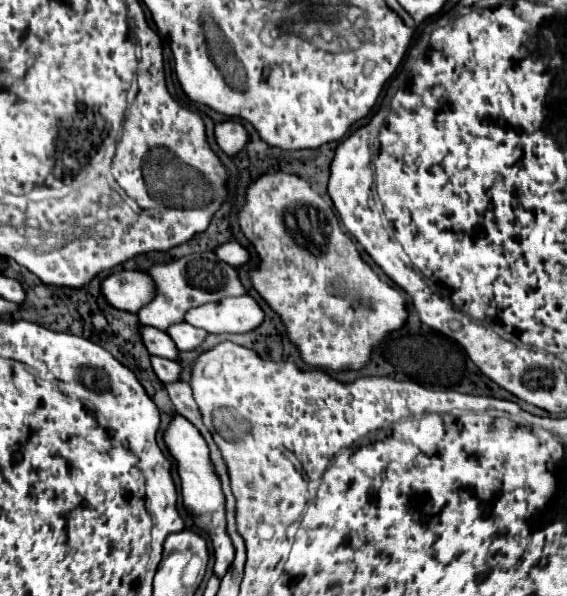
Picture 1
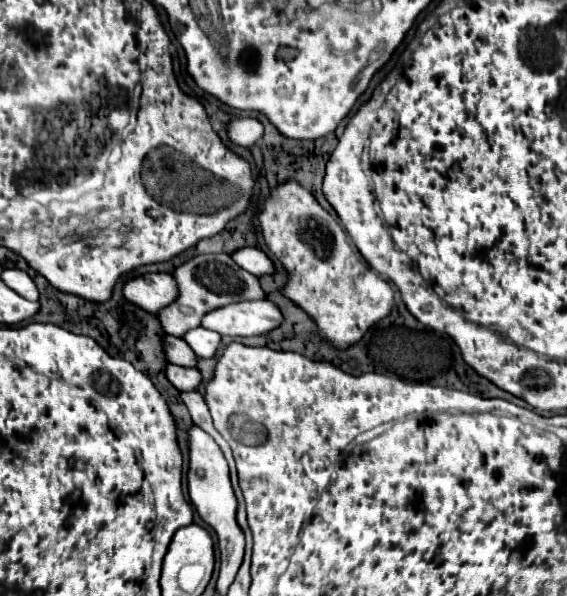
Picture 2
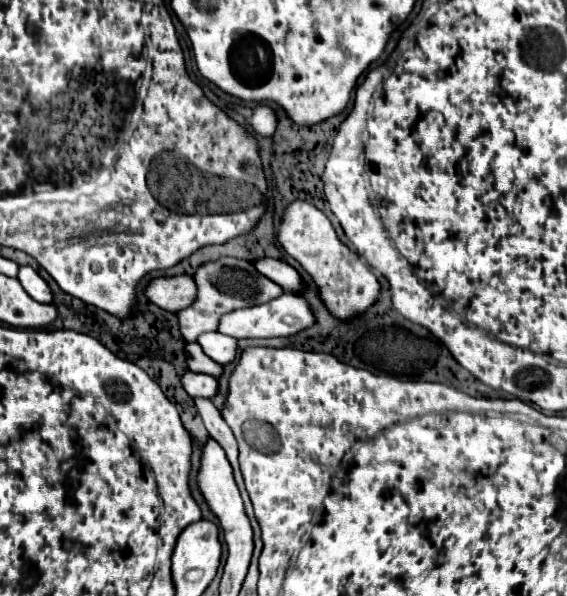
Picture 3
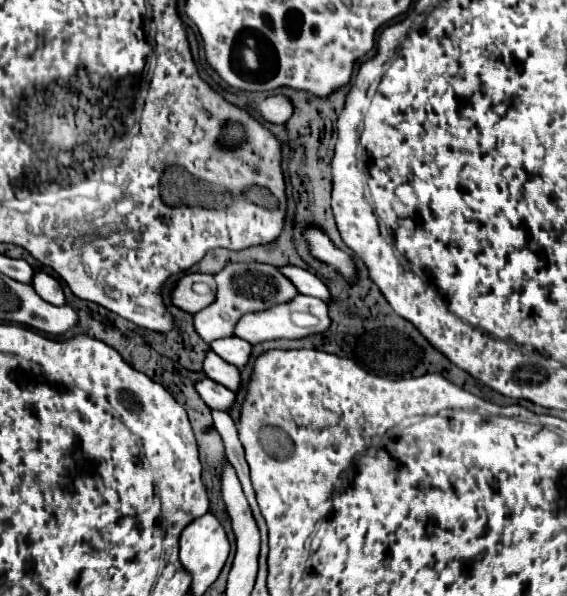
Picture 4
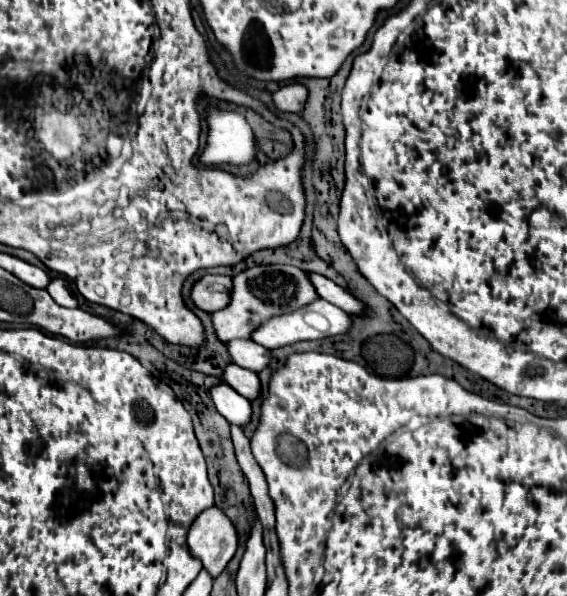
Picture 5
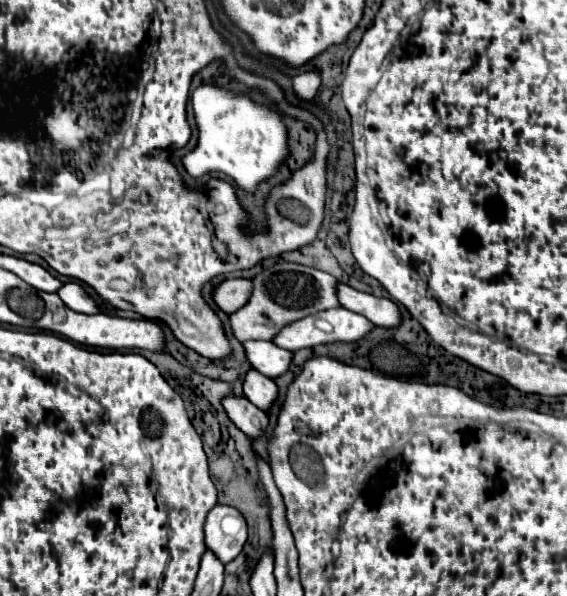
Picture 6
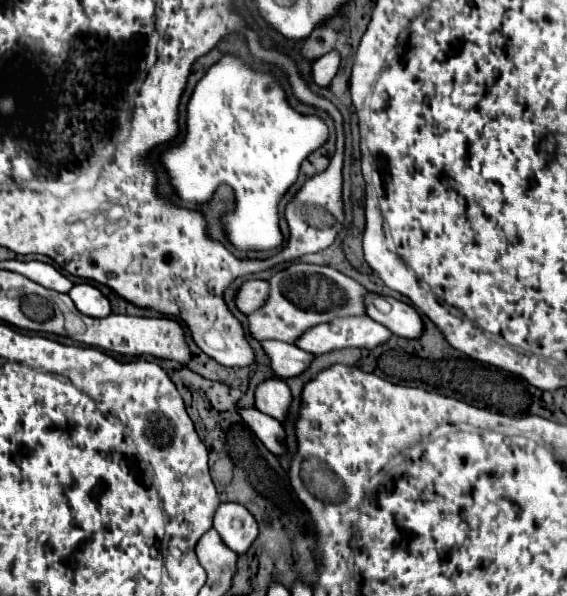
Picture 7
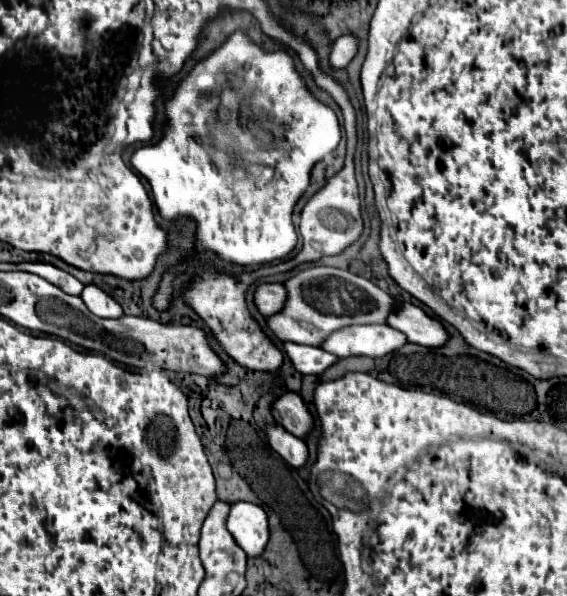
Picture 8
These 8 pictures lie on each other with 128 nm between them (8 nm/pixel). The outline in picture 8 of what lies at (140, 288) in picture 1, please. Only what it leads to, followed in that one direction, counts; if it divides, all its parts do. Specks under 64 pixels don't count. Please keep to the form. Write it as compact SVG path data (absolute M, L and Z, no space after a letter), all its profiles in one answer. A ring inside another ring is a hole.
M260 284L254 292L254 304L262 316L272 316L282 310L286 290L282 284Z

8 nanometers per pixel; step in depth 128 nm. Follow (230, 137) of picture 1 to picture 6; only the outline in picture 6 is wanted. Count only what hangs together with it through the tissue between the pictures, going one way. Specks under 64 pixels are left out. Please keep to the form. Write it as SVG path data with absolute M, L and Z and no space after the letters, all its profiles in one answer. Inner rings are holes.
M304 72L300 76L292 78L292 90L296 94L296 98L300 98L302 102L310 102L314 98L314 94L320 88L320 74L318 72Z

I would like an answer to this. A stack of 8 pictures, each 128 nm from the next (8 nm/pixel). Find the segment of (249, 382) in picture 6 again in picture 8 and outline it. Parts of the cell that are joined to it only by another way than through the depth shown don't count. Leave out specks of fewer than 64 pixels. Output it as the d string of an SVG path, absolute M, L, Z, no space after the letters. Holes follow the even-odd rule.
M296 392L280 394L272 404L272 416L280 426L284 426L290 434L298 438L304 438L314 426L306 404Z

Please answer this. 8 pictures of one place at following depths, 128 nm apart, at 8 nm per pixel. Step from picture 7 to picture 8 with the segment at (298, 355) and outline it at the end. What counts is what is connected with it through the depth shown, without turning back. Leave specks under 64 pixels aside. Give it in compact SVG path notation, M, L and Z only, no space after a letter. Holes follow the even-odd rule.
M284 342L282 352L286 352L294 370L300 374L322 374L330 364L338 360L336 356L332 356L330 352L324 352L318 346L304 346L304 344L292 344L292 342Z

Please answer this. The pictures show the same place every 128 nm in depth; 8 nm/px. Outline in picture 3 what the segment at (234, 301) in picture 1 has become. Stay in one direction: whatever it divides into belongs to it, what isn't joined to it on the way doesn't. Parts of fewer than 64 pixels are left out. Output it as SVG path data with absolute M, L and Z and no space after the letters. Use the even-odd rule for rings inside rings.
M282 294L280 298L276 298L272 302L258 304L252 308L240 308L238 312L224 314L220 318L218 332L228 334L236 340L240 340L240 338L276 338L276 336L296 334L296 332L300 332L312 324L314 324L314 316L312 316L306 300L302 300L294 294ZM254 334L262 334L262 336L254 336Z

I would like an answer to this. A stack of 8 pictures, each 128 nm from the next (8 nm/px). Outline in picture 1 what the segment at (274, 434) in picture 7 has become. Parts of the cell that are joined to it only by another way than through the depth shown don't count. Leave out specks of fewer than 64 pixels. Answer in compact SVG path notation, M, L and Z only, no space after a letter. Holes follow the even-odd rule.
M150 356L150 364L152 370L156 372L156 376L162 382L176 382L180 378L180 364L168 358L160 358L160 356Z

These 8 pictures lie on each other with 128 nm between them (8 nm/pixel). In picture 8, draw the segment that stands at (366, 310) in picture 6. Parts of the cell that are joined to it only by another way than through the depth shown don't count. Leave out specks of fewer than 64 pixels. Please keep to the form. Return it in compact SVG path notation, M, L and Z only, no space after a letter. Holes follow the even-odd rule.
M398 302L396 310L388 314L388 326L400 330L406 334L408 342L420 344L420 346L430 346L438 348L448 340L448 332L444 326L430 318L420 306L410 304L410 302Z

